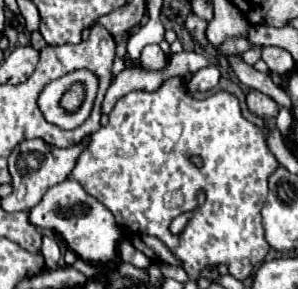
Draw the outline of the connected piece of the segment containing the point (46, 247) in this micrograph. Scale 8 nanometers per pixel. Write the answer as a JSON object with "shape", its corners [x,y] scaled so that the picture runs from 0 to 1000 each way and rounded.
{"shape":[[[148,817],[141,886],[148,886],[148,907],[154,907],[154,927],[161,927],[161,934],[188,934],[188,927],[208,913],[201,858],[195,858],[188,830],[174,830],[174,824],[154,824],[154,817]]]}

